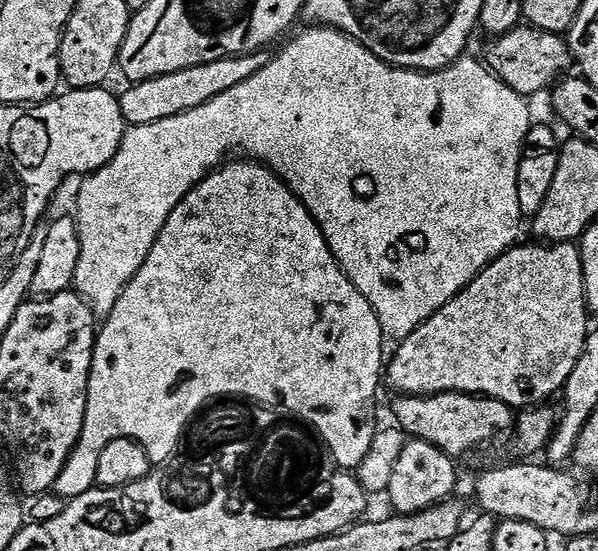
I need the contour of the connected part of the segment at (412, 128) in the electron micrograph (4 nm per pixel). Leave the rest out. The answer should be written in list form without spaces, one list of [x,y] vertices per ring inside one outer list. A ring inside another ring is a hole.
[[[312,25],[307,29],[309,31],[302,32],[297,39],[289,38],[283,44],[284,51],[273,54],[266,66],[254,73],[254,77],[242,81],[242,85],[234,85],[234,89],[226,89],[226,93],[218,93],[218,97],[214,97],[206,105],[198,105],[198,109],[190,109],[186,113],[178,113],[178,117],[166,117],[150,125],[129,126],[114,158],[81,182],[84,184],[81,185],[80,196],[76,199],[74,218],[80,227],[82,253],[78,257],[74,287],[92,304],[97,316],[111,315],[126,285],[136,276],[138,269],[142,269],[146,257],[150,257],[150,249],[154,249],[170,213],[174,213],[174,209],[184,200],[186,193],[190,193],[190,189],[197,187],[211,171],[216,170],[231,156],[228,155],[231,151],[240,151],[236,153],[269,167],[304,202],[308,212],[316,218],[316,224],[322,229],[334,257],[340,262],[340,268],[344,270],[346,277],[350,277],[358,293],[362,293],[362,297],[370,301],[389,340],[399,341],[410,337],[410,333],[414,333],[418,325],[434,317],[434,313],[438,313],[442,305],[446,305],[459,291],[466,289],[470,281],[478,277],[482,269],[486,269],[486,265],[517,246],[519,239],[516,238],[520,235],[522,222],[518,205],[518,165],[528,130],[534,125],[532,111],[528,108],[529,100],[514,93],[514,89],[510,89],[510,85],[501,81],[481,60],[480,64],[476,59],[461,57],[441,71],[409,71],[406,67],[392,67],[389,63],[384,63],[374,57],[374,53],[370,53],[366,45],[354,41],[354,37],[337,31],[335,27]]]

